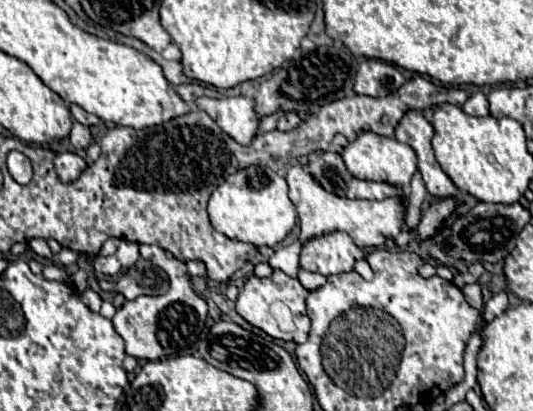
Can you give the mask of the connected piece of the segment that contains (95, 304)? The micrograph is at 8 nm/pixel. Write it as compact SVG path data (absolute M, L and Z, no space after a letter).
M86 289L82 295L83 302L91 309L91 311L99 313L102 305L102 298L92 289Z

